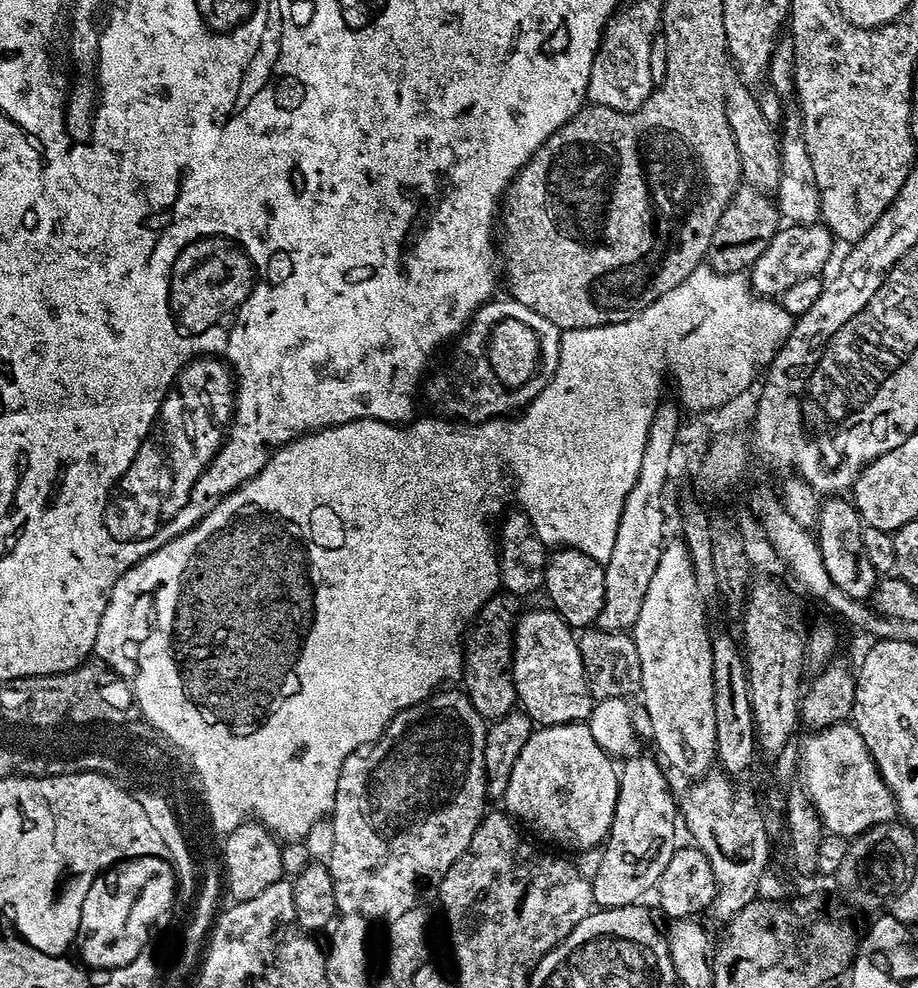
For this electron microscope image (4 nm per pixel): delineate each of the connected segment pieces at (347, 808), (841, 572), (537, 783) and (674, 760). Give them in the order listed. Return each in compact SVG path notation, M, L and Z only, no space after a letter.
M437 690L432 693L431 696L428 697L427 700L423 700L422 702L418 702L417 704L412 704L406 710L402 710L388 723L385 728L383 734L376 739L370 745L367 745L360 749L358 752L351 752L346 759L342 762L342 766L340 767L340 773L338 774L338 786L336 787L336 801L334 802L334 806L332 807L330 813L330 819L332 821L332 825L334 826L334 850L331 854L329 854L328 859L326 861L328 865L328 869L330 870L330 878L334 882L334 898L336 899L336 903L334 905L337 913L349 916L350 914L358 914L359 916L367 916L371 918L373 921L382 920L382 922L387 921L389 918L393 918L395 916L402 916L413 911L416 899L420 896L420 891L423 888L428 888L431 886L439 885L440 877L445 876L445 874L450 870L450 866L454 866L454 862L458 862L458 858L462 858L462 854L466 850L466 846L470 846L470 838L474 838L474 830L479 826L480 820L486 814L486 807L484 808L484 800L487 799L488 793L488 780L484 776L484 747L486 746L486 734L488 733L486 722L480 717L479 714L474 710L474 706L468 700L467 695L463 691L457 690L457 692L444 692L448 690Z
M836 494L821 503L814 539L822 554L822 566L826 566L826 574L830 574L830 582L851 600L867 601L878 583L878 573L864 553L862 521L851 499Z
M587 723L537 727L526 746L522 746L518 762L514 762L514 771L502 797L503 811L564 848L603 845L620 789L618 768L612 764L615 764L613 757L594 742Z
M671 537L664 543L658 565L646 589L641 610L632 627L632 637L642 667L640 696L644 698L654 742L665 760L689 780L707 775L716 758L712 636L708 632L704 616L706 610L698 596L689 550L683 539Z

